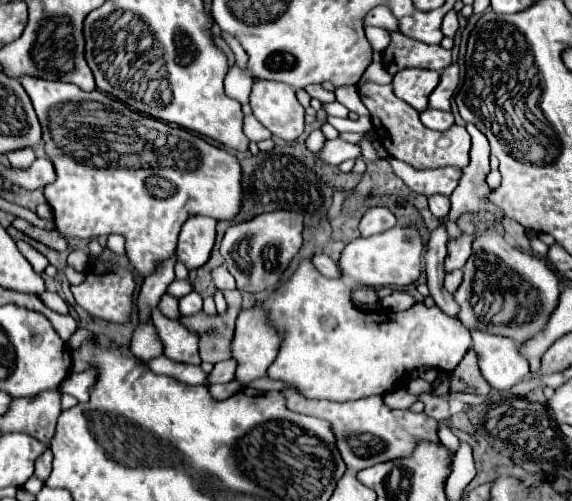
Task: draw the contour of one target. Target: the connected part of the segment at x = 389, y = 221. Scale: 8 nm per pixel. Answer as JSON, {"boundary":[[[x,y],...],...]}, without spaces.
{"boundary":[[[369,208],[359,222],[359,232],[363,238],[367,238],[381,234],[393,226],[395,226],[395,216],[387,208]]]}

